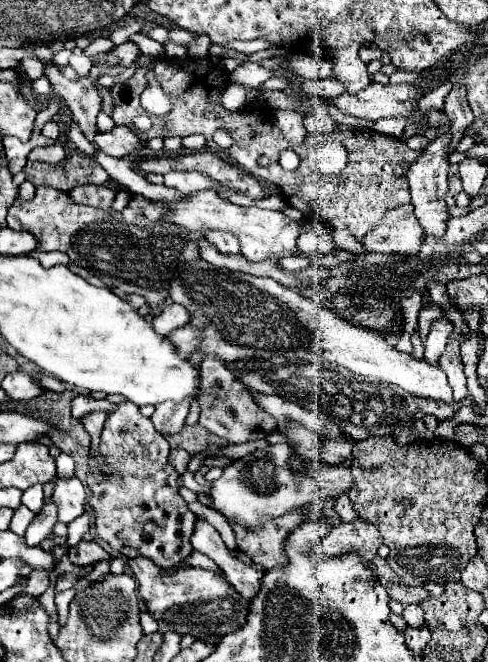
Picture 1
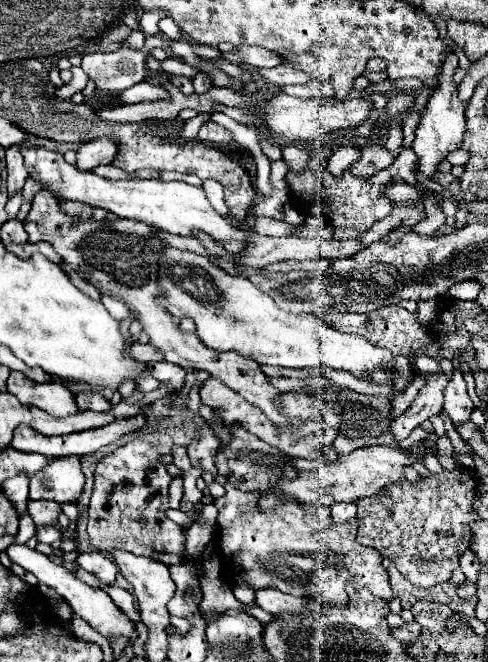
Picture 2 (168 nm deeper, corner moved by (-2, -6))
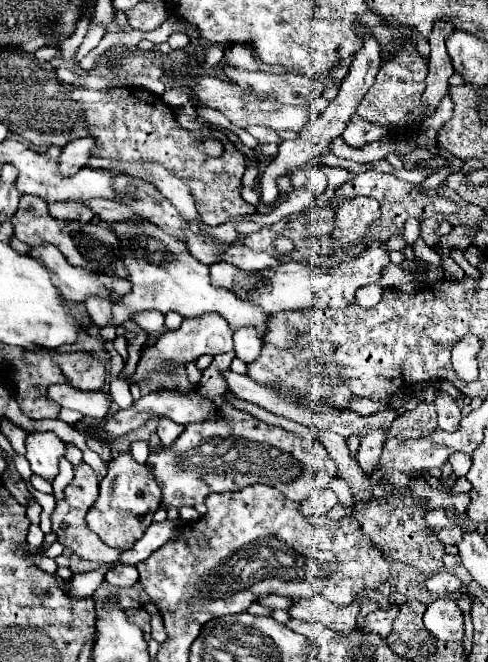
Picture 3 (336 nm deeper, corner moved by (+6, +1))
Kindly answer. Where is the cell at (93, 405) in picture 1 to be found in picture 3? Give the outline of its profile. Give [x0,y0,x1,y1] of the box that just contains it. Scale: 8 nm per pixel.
[59,353,105,391]

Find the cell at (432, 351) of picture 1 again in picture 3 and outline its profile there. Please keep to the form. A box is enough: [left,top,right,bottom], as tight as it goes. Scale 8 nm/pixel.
[357,431,387,475]

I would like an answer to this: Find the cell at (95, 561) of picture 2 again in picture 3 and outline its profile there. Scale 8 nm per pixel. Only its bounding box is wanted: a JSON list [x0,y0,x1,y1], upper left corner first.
[105,565,139,587]

